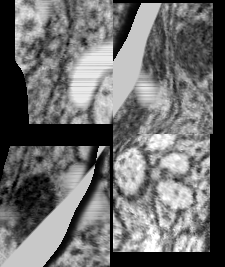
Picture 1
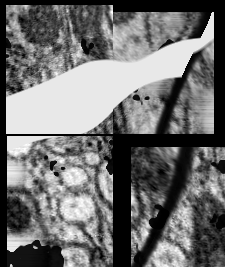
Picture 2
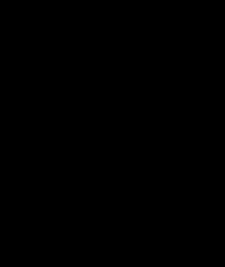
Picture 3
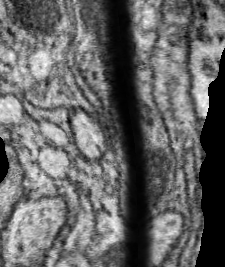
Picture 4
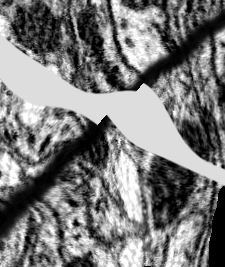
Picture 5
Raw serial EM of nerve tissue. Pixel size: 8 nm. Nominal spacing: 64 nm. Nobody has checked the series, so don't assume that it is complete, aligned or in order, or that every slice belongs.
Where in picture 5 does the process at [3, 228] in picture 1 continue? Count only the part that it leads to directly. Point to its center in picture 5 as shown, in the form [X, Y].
[182, 240]

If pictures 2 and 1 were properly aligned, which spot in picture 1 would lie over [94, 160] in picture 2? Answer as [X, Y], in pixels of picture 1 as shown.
[156, 142]

